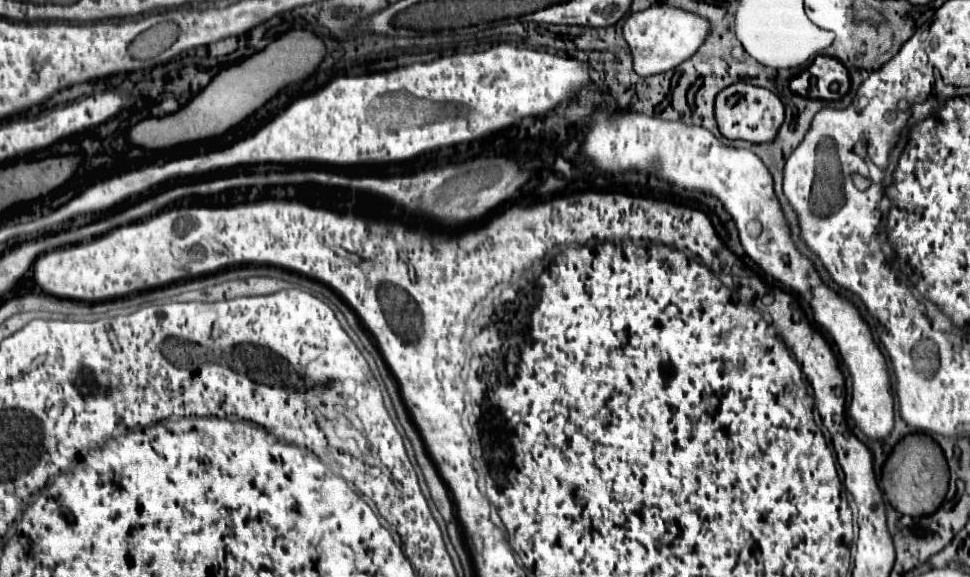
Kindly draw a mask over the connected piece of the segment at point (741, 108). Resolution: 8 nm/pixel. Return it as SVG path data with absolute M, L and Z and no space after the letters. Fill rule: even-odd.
M733 83L717 93L715 97L715 121L723 137L745 139L749 143L767 143L775 139L779 127L783 125L783 103L779 97L763 87L749 83Z

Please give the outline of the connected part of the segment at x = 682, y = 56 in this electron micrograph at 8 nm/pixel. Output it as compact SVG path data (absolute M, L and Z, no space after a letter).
M659 5L639 13L631 13L623 23L623 37L633 55L633 71L639 77L651 77L679 67L689 59L709 35L709 21L683 9Z

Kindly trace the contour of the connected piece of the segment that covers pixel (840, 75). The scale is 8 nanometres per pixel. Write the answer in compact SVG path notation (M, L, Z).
M815 57L809 69L805 69L799 77L791 79L793 93L809 99L837 101L847 95L851 87L849 73L845 65L835 57Z

